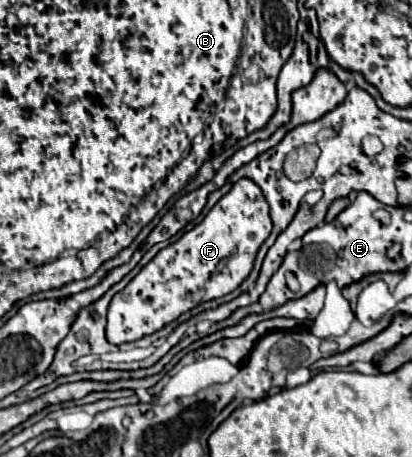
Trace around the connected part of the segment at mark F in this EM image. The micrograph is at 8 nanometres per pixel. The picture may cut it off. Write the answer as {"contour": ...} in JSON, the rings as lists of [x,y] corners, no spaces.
{"contour":[[[238,179],[232,189],[190,231],[146,263],[140,273],[112,297],[106,339],[114,345],[142,339],[162,329],[192,307],[232,293],[252,271],[260,245],[272,231],[268,203],[252,179]]]}

